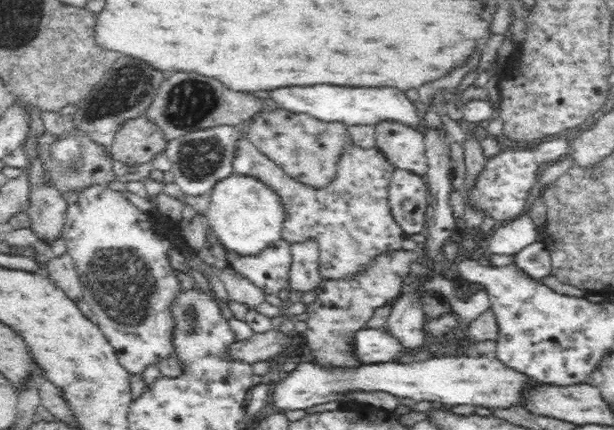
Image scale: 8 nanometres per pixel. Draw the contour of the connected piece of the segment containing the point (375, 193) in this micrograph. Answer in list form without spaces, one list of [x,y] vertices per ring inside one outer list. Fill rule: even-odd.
[[[242,138],[240,144],[241,150],[233,164],[235,173],[254,177],[278,194],[285,215],[282,240],[288,245],[308,240],[318,244],[321,281],[357,277],[378,256],[402,250],[407,234],[394,219],[389,204],[389,183],[395,167],[377,147],[362,149],[354,143],[344,145],[334,179],[325,187],[312,187],[290,177],[282,167],[260,154],[247,138]]]

